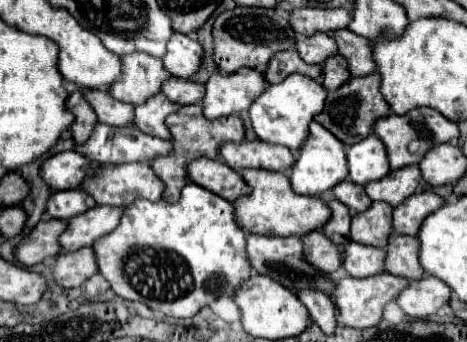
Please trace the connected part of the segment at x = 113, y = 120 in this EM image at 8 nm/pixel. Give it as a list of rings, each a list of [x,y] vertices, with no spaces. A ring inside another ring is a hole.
[[[85,90],[83,94],[97,112],[99,122],[109,126],[131,126],[131,110],[133,110],[131,104],[115,100],[105,90]]]

